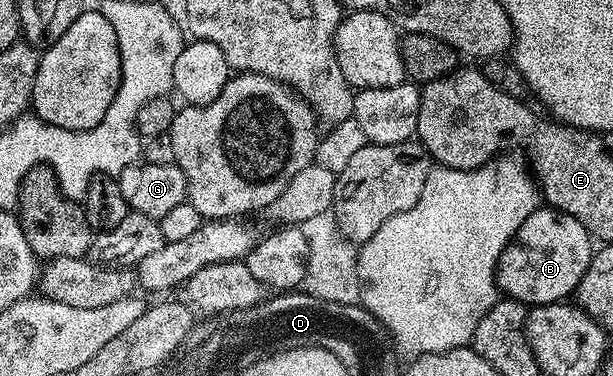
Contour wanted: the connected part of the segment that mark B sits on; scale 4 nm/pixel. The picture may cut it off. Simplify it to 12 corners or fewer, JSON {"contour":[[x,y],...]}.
{"contour":[[539,206],[506,243],[497,286],[526,306],[565,302],[594,237]]}

